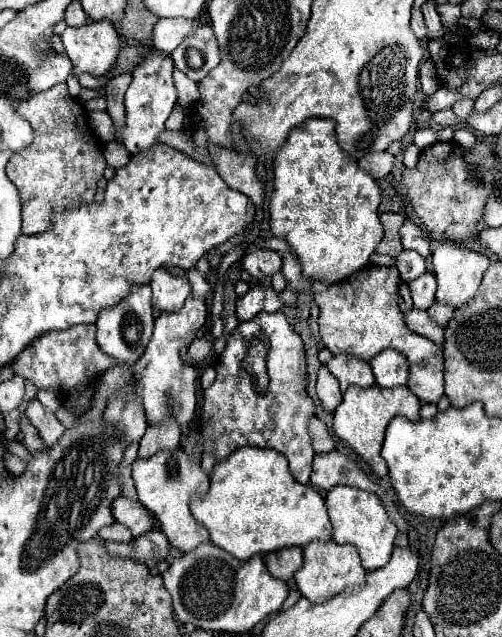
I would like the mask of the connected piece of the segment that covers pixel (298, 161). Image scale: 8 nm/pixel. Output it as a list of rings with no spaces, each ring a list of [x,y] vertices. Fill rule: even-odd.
[[[308,118],[302,126],[290,130],[286,142],[274,158],[274,190],[270,196],[270,230],[282,238],[296,254],[302,274],[320,282],[342,282],[368,264],[370,254],[382,240],[382,224],[378,218],[380,188],[374,178],[364,172],[354,158],[344,154],[334,136],[336,122],[330,118]]]

